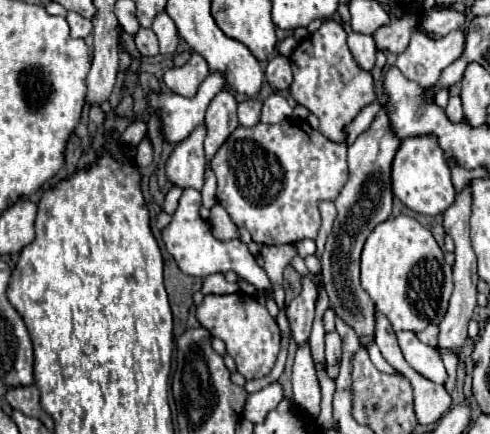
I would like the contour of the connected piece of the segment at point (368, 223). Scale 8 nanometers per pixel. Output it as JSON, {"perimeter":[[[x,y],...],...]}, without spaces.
{"perimeter":[[[383,107],[369,129],[361,133],[349,145],[349,181],[335,199],[337,221],[327,237],[325,253],[321,257],[323,283],[329,293],[331,307],[337,315],[345,317],[349,325],[357,331],[363,345],[373,341],[373,311],[375,305],[359,283],[359,255],[369,233],[383,221],[391,217],[393,191],[391,191],[391,165],[393,157],[401,145],[401,139],[393,133],[389,121],[389,109]]]}

